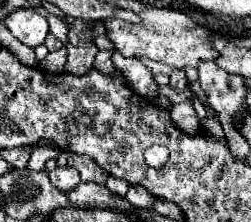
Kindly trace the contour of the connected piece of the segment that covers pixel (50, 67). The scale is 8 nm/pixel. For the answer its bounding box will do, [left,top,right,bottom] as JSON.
[39,49,67,74]

